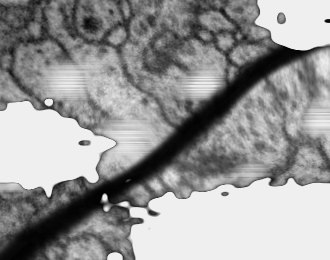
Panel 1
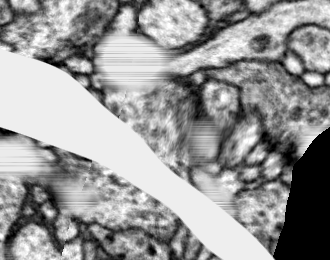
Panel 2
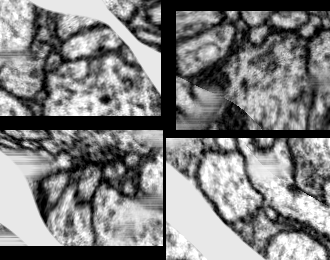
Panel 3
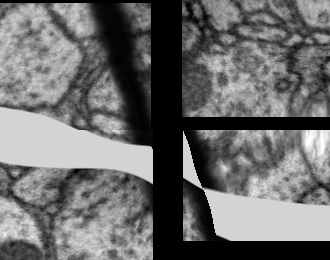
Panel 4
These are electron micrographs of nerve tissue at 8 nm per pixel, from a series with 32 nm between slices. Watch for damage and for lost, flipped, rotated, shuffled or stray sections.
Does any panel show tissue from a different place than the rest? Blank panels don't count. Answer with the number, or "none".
none

